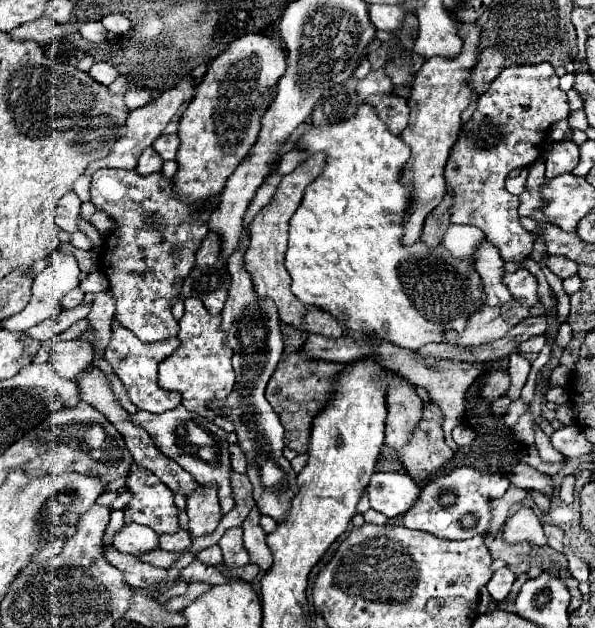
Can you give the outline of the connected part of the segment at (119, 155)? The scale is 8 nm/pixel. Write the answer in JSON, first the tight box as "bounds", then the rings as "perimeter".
{"bounds":[85,77,195,177],"perimeter":[[[185,77],[173,91],[167,91],[167,93],[161,95],[155,103],[131,111],[129,117],[127,117],[127,135],[121,137],[121,139],[113,145],[113,149],[109,151],[109,155],[107,155],[105,159],[91,163],[91,165],[85,169],[85,175],[91,177],[97,169],[105,169],[105,167],[135,169],[135,167],[137,167],[137,159],[139,159],[139,155],[143,153],[143,149],[149,147],[149,145],[163,133],[165,125],[171,121],[171,117],[177,113],[177,109],[179,109],[183,103],[187,103],[187,101],[193,99],[193,91],[195,91],[195,87],[193,87],[193,77]]]}

